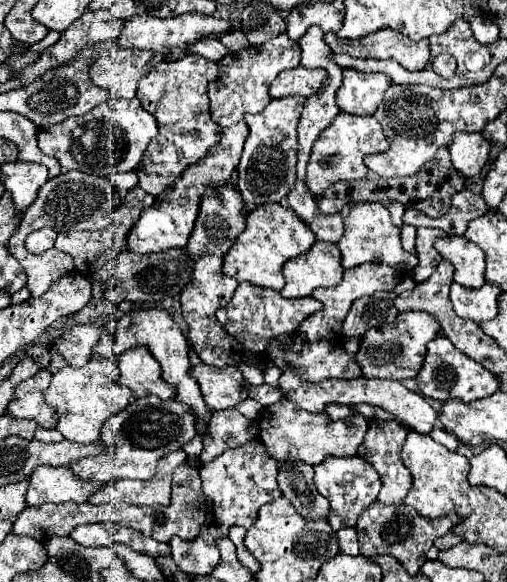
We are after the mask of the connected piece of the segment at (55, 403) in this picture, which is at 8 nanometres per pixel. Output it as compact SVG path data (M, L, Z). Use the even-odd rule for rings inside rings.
M110 358L90 360L82 368L60 368L52 376L52 384L46 390L46 402L56 410L58 416L56 430L60 430L64 438L82 444L98 442L106 420L126 408L126 404L130 404L130 396L130 390L118 384L116 360Z

